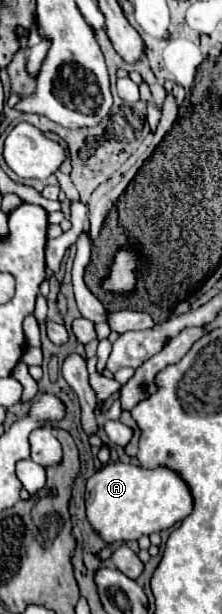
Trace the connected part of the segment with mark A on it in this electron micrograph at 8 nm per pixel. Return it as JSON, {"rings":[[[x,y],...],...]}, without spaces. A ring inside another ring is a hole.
{"rings":[[[109,462],[97,470],[85,488],[85,514],[91,528],[107,542],[129,542],[143,534],[161,532],[175,526],[193,510],[187,484],[169,468],[141,468],[133,464]]]}

